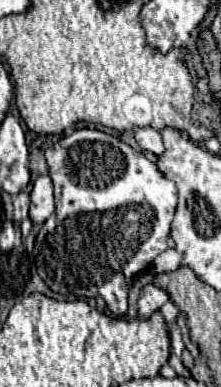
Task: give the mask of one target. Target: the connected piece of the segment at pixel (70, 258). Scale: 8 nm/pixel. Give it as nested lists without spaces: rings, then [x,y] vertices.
[[[81,128],[61,138],[45,152],[49,176],[55,188],[55,216],[51,216],[35,238],[35,268],[41,280],[53,290],[63,294],[63,284],[69,294],[77,297],[98,297],[107,302],[115,316],[127,312],[129,276],[137,276],[147,270],[151,262],[167,248],[173,246],[171,222],[177,210],[177,188],[175,182],[165,178],[155,162],[143,152],[133,150],[119,138]]]

